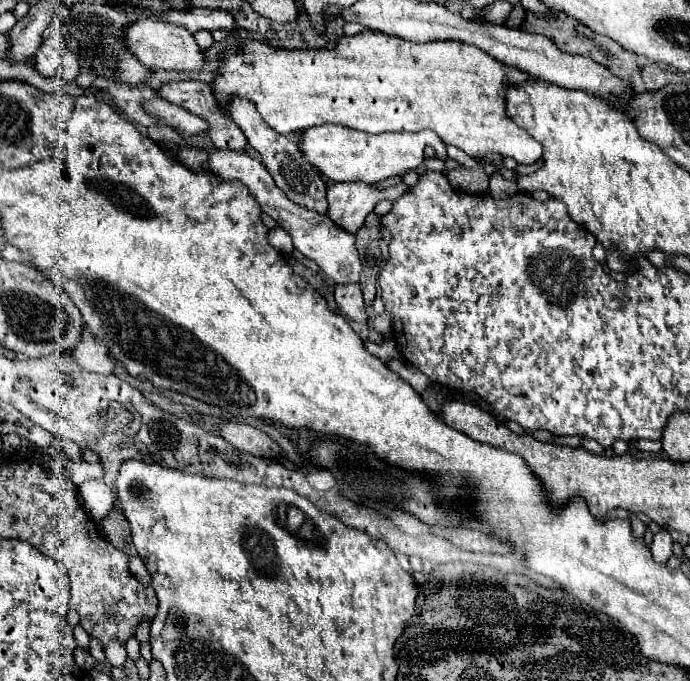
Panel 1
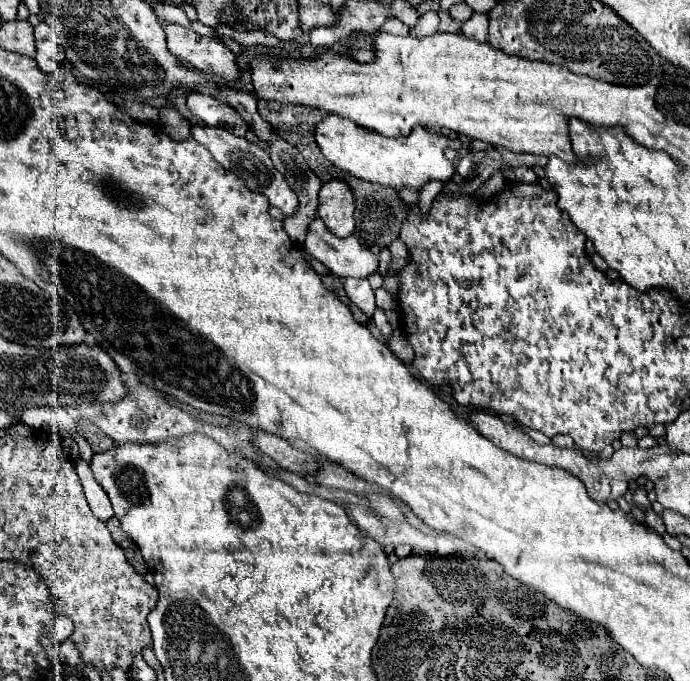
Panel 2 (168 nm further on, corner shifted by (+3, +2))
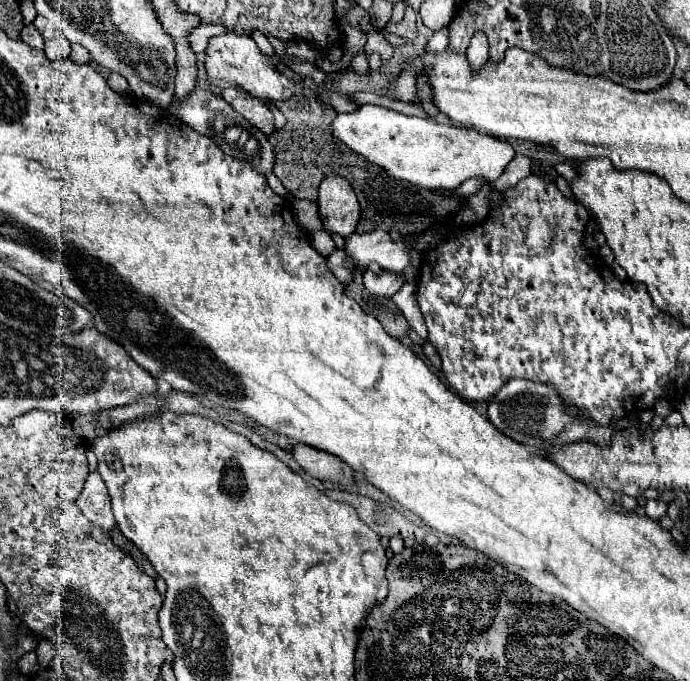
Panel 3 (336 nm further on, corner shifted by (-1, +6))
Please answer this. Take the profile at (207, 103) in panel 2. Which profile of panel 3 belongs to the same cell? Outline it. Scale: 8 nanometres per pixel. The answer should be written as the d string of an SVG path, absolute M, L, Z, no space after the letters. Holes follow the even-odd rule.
M236 86L222 90L222 98L226 102L230 102L248 122L252 122L266 136L270 136L272 132L276 132L276 128L274 128L274 116L268 110L266 102L262 102L260 98L254 98L246 90L236 88Z

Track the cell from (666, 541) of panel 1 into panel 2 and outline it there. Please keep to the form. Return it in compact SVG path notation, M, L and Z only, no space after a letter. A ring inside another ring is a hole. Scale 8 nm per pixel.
M648 510L648 512L646 512L646 524L648 524L652 530L656 530L660 536L664 536L664 532L666 532L664 522L662 522L662 518L660 518L658 514L654 514L652 510Z

